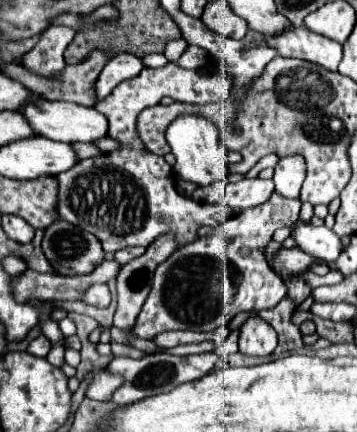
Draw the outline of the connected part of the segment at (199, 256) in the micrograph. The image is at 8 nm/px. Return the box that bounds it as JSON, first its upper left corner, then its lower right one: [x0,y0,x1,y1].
[134,192,300,340]

